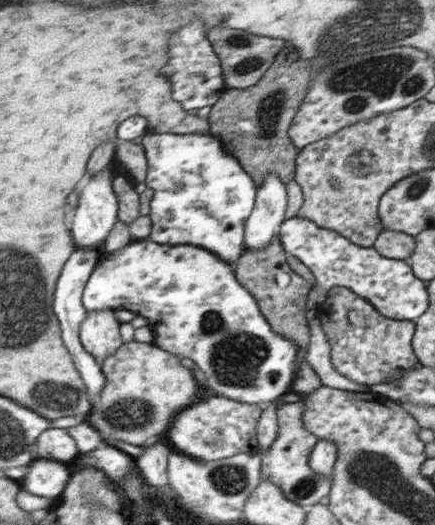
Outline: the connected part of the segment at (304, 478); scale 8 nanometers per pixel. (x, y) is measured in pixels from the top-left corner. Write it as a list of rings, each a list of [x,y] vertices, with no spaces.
[[[301,400],[284,403],[278,409],[279,437],[272,447],[261,455],[261,477],[277,485],[288,500],[307,509],[319,503],[324,496],[330,496],[332,475],[320,475],[311,468],[311,453],[318,441],[303,424],[304,408],[304,402]]]

